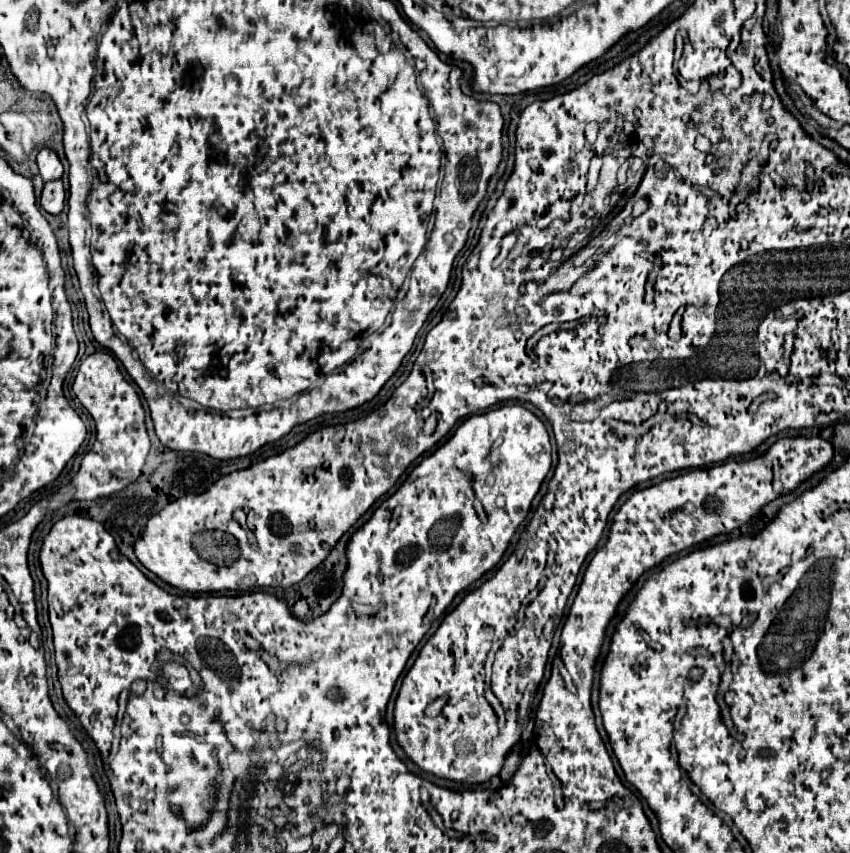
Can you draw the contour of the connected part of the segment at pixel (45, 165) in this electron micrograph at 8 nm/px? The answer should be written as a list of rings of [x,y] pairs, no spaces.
[[[41,149],[39,155],[37,155],[37,167],[39,167],[39,175],[41,179],[47,183],[47,181],[55,181],[63,175],[63,165],[57,157],[55,151],[51,149]]]

